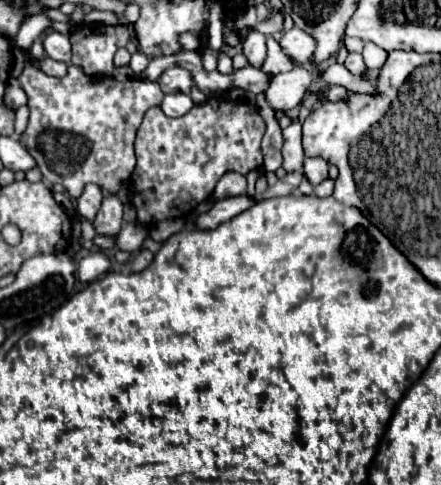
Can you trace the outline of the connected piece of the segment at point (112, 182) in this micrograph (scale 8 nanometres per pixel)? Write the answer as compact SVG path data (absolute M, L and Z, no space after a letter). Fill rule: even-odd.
M34 58L26 62L18 80L28 94L30 108L28 128L20 136L20 144L36 160L44 182L62 184L74 198L82 194L88 182L116 194L120 182L128 180L136 168L134 138L144 112L160 106L164 98L158 82L140 78L118 82L112 76L92 78L78 66L70 66L64 78L54 78L44 74Z

